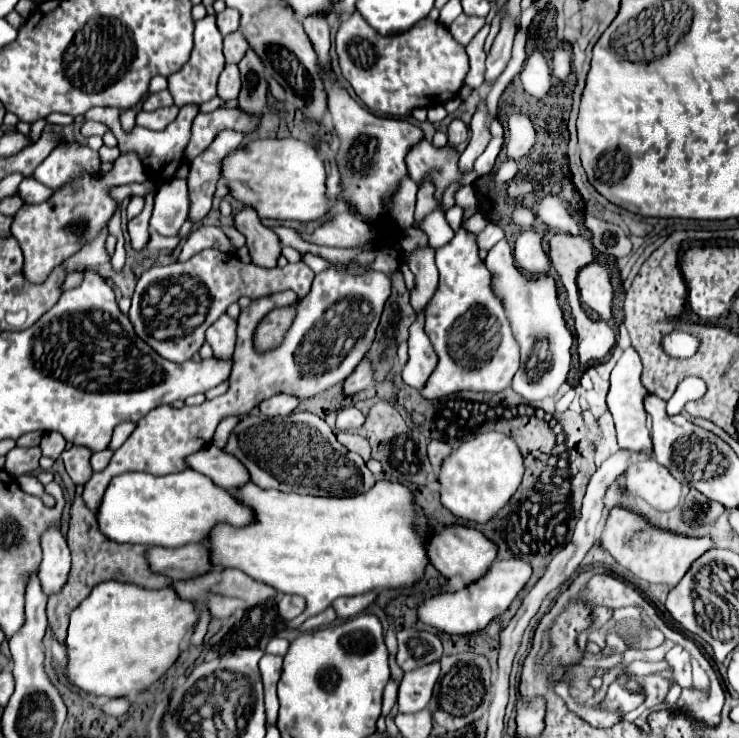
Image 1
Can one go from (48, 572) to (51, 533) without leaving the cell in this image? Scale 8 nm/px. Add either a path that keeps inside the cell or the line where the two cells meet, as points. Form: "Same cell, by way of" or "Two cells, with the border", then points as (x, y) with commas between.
Same cell, by way of (55, 553)

